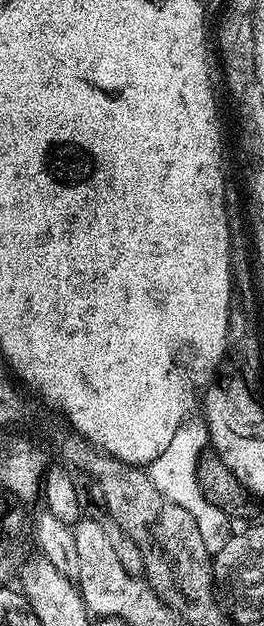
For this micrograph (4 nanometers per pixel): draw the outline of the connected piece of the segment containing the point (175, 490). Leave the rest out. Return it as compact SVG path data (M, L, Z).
M186 420L185 424L179 427L179 431L175 431L175 436L167 446L167 451L163 451L163 455L159 455L159 459L155 459L148 465L147 472L149 478L155 483L155 487L159 487L159 491L163 491L163 495L167 495L167 499L171 499L171 503L179 503L179 507L183 507L183 511L187 511L190 513L191 519L195 519L199 532L203 534L203 543L207 543L210 553L214 554L219 552L223 543L227 543L227 539L231 535L231 528L229 529L231 518L219 507L209 503L203 491L200 490L197 461L209 444L209 427L204 420Z

